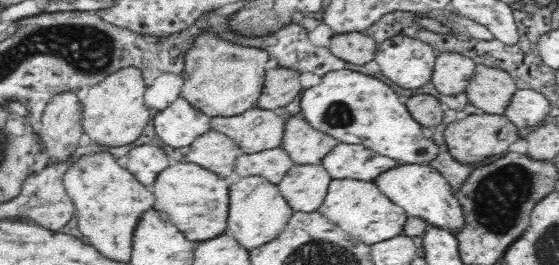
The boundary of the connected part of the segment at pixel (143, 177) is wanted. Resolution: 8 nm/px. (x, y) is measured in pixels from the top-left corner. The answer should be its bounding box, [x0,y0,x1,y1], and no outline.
[126,143,169,187]

